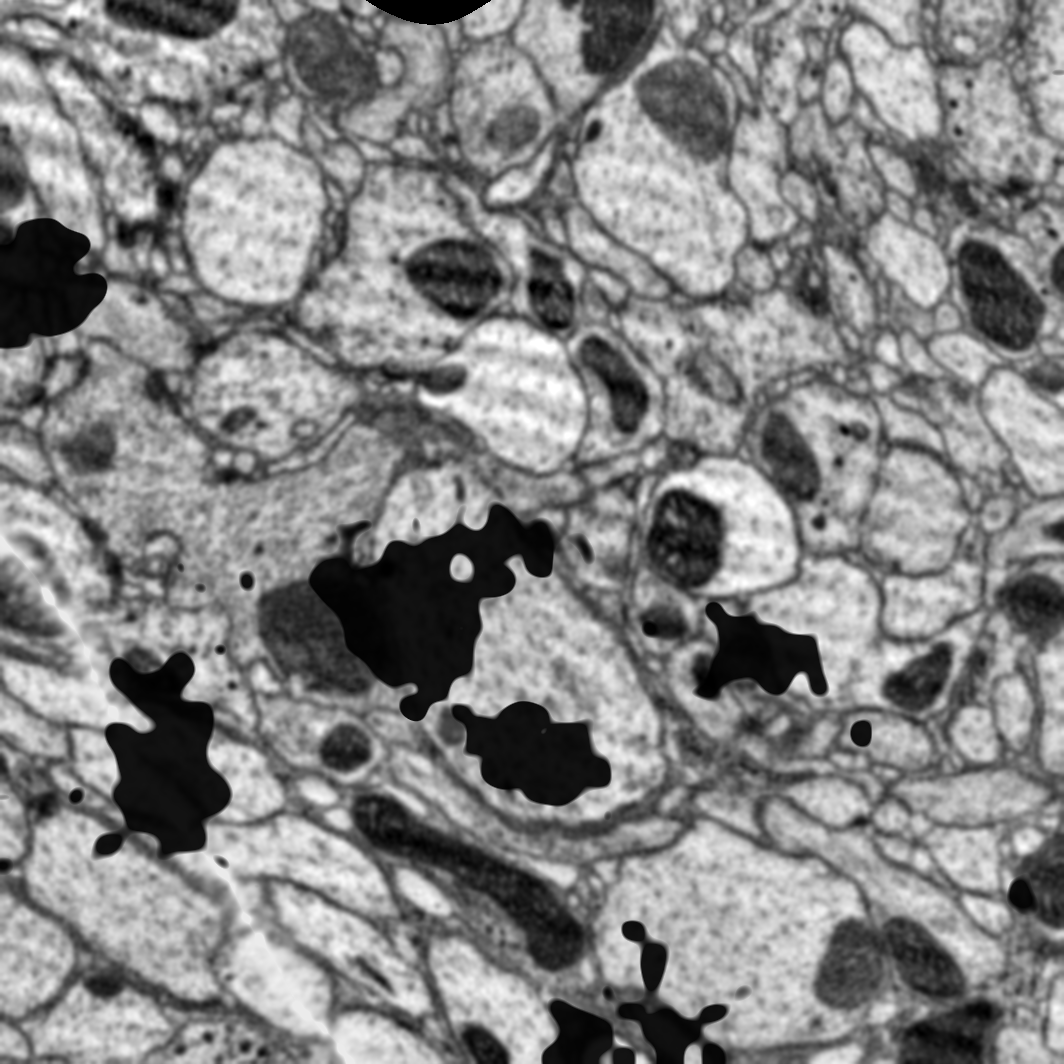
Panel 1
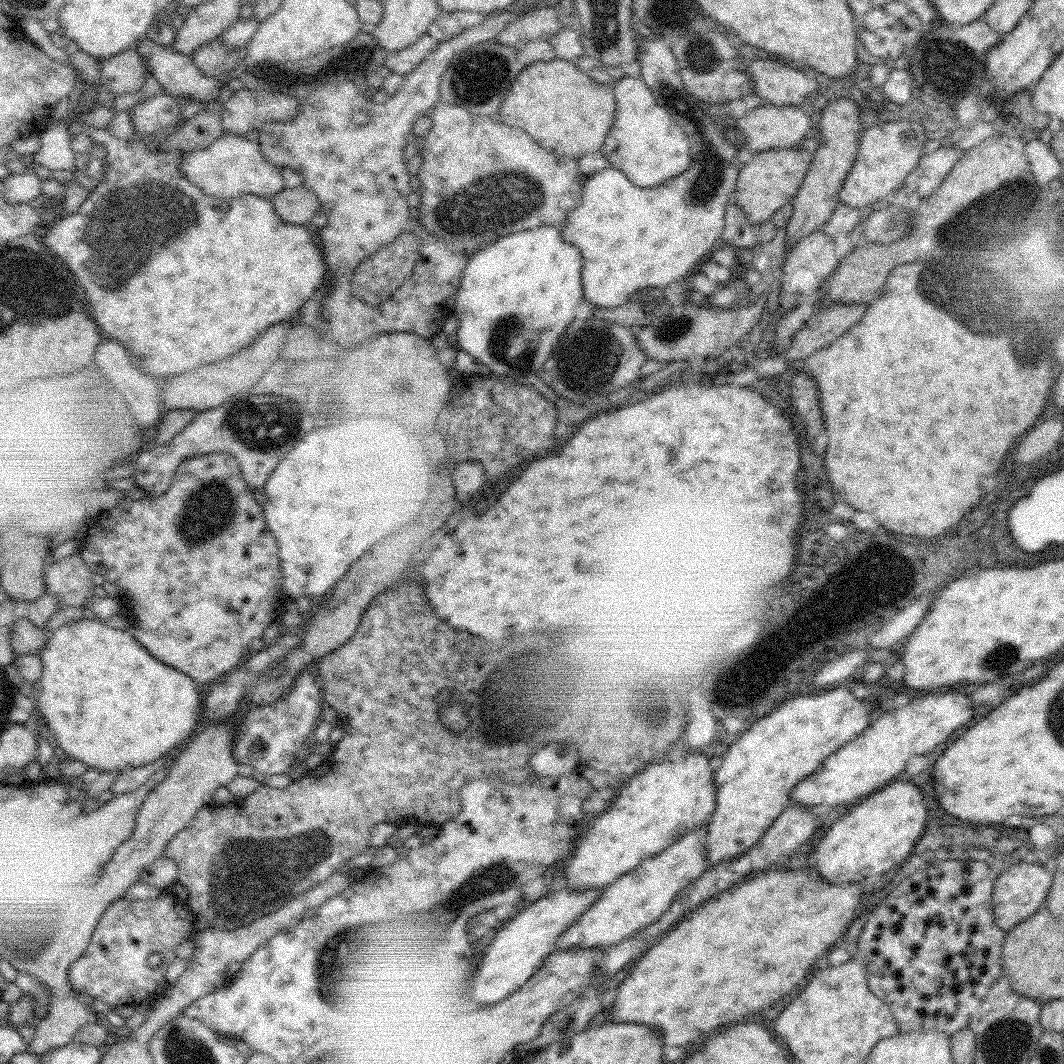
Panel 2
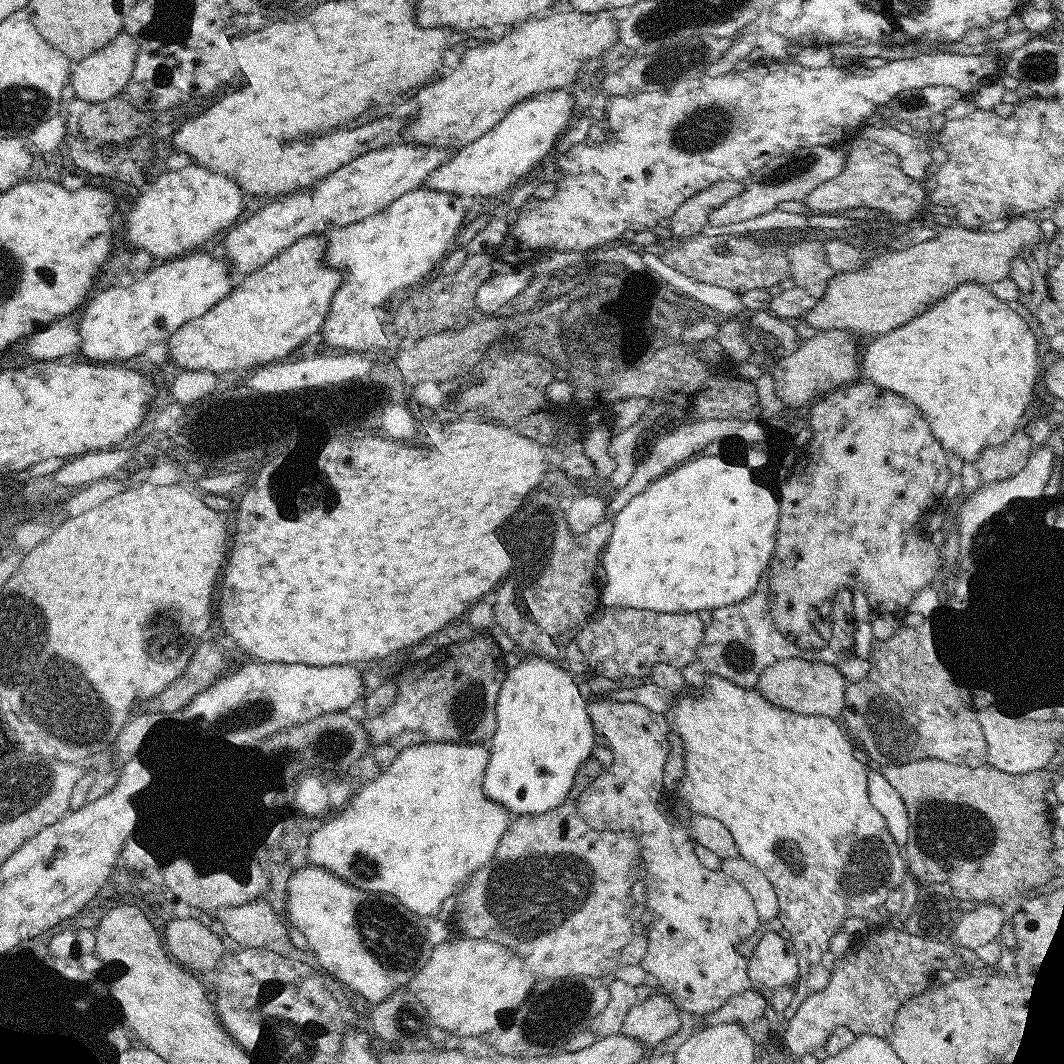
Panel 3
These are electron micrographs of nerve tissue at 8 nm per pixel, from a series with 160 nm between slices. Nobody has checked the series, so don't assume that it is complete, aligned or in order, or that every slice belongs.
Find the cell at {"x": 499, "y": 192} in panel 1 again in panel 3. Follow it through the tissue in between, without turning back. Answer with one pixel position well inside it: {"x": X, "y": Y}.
{"x": 884, "y": 799}

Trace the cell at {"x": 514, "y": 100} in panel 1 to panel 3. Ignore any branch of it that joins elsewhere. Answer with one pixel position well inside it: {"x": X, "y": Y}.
{"x": 919, "y": 702}

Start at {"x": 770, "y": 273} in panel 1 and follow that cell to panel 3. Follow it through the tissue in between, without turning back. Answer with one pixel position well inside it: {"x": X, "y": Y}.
{"x": 715, "y": 837}

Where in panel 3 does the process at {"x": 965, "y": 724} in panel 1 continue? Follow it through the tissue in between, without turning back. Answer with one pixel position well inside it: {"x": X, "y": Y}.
{"x": 258, "y": 926}

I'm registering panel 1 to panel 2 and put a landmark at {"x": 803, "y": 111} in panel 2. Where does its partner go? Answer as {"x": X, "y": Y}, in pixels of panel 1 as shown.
{"x": 979, "y": 755}

